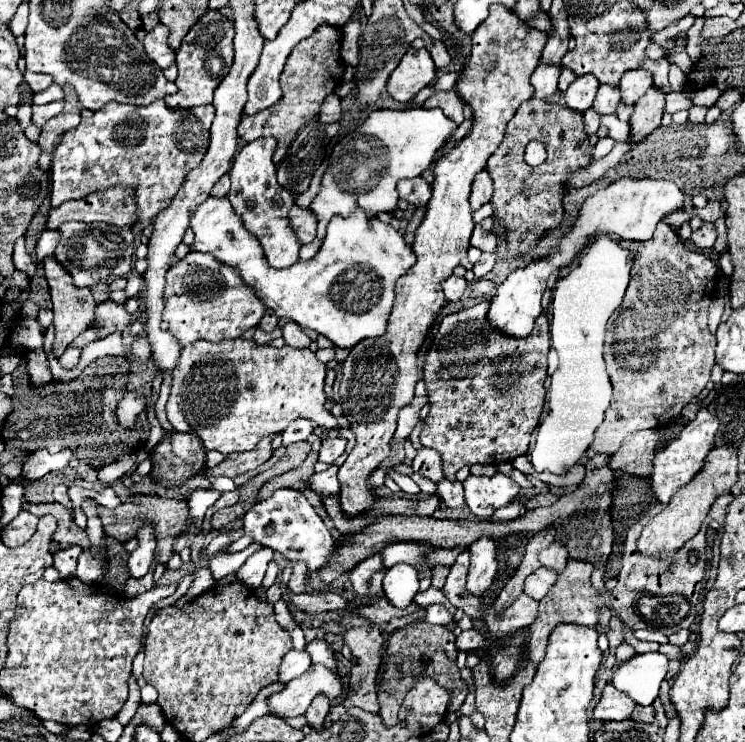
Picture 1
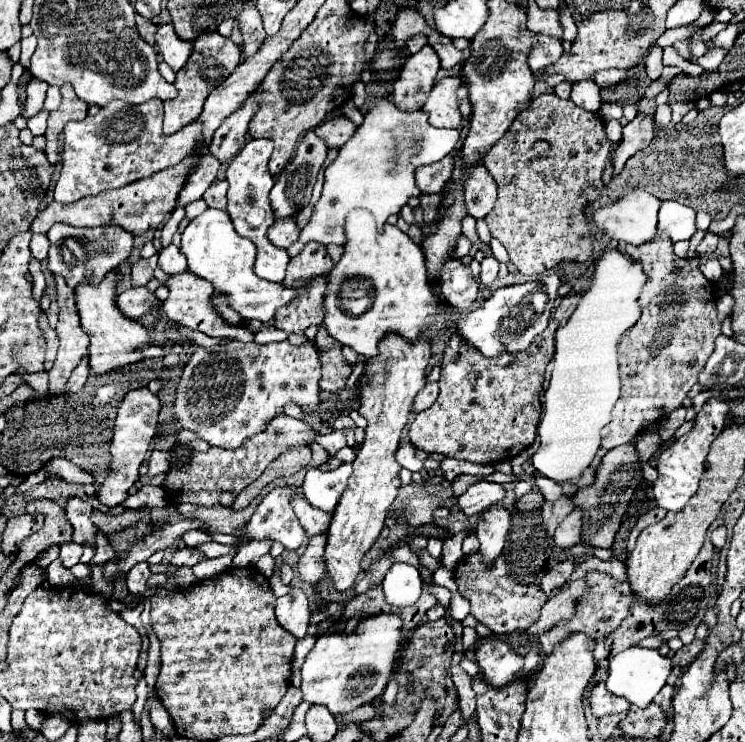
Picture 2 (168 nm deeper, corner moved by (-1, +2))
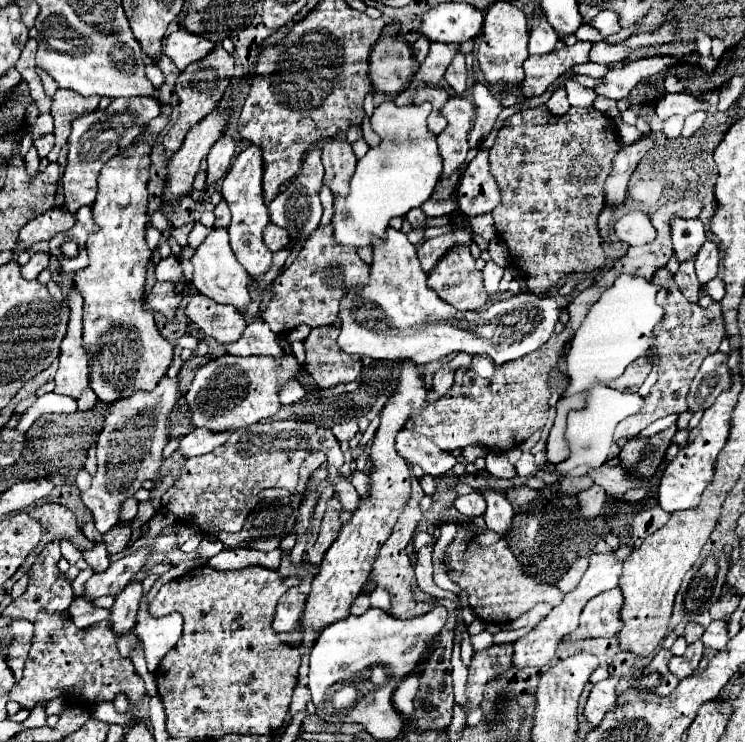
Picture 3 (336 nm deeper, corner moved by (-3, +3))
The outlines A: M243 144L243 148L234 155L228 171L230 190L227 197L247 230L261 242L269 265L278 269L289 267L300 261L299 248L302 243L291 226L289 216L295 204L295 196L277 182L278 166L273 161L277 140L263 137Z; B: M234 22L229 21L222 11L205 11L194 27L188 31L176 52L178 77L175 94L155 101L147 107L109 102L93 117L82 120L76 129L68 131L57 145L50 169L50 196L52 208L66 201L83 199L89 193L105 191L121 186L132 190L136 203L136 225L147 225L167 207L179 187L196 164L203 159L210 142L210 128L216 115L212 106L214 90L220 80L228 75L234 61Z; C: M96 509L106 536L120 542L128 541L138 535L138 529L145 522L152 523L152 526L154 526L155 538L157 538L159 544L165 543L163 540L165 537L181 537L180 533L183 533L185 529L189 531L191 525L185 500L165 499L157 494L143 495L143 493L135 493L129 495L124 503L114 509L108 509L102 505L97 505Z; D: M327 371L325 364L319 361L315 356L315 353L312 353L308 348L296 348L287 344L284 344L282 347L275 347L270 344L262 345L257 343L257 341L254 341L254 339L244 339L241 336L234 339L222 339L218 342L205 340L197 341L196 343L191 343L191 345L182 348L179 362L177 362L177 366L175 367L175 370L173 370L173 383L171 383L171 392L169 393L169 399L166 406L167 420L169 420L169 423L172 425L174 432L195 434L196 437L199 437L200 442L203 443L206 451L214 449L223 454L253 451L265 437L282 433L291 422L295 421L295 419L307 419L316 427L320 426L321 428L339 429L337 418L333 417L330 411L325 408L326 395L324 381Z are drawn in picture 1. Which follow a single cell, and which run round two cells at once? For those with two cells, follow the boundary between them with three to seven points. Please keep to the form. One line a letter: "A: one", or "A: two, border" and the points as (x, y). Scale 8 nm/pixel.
A: one
B: two, border (164, 99), (165, 103), (174, 109), (186, 109), (199, 104), (211, 104)
C: one
D: one

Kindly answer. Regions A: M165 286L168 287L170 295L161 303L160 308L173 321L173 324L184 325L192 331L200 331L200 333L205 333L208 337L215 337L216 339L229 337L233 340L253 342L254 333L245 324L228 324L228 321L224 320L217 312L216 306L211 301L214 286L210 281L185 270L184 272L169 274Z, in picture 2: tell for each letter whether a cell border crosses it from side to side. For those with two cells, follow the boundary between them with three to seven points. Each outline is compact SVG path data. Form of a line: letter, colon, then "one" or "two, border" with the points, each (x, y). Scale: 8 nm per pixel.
A: one

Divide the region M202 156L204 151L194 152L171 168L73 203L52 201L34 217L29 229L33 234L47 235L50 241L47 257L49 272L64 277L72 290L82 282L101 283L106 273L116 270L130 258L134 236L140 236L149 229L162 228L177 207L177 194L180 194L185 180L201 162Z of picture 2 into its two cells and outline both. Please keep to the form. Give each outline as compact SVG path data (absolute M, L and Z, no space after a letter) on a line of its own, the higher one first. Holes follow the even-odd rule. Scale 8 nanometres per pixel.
M204 151L194 152L192 156L185 157L180 164L171 168L152 173L152 176L128 183L123 187L78 199L73 203L57 203L54 200L44 210L39 211L29 230L33 234L45 234L55 223L73 227L116 225L132 236L140 236L149 229L161 229L170 213L177 207L177 194L180 194L185 180L189 174L192 174L193 168L201 162L202 156L204 156Z
M55 223L45 235L50 241L47 269L54 276L64 277L72 290L82 282L101 283L106 273L130 258L134 248L134 236L116 225L73 227Z

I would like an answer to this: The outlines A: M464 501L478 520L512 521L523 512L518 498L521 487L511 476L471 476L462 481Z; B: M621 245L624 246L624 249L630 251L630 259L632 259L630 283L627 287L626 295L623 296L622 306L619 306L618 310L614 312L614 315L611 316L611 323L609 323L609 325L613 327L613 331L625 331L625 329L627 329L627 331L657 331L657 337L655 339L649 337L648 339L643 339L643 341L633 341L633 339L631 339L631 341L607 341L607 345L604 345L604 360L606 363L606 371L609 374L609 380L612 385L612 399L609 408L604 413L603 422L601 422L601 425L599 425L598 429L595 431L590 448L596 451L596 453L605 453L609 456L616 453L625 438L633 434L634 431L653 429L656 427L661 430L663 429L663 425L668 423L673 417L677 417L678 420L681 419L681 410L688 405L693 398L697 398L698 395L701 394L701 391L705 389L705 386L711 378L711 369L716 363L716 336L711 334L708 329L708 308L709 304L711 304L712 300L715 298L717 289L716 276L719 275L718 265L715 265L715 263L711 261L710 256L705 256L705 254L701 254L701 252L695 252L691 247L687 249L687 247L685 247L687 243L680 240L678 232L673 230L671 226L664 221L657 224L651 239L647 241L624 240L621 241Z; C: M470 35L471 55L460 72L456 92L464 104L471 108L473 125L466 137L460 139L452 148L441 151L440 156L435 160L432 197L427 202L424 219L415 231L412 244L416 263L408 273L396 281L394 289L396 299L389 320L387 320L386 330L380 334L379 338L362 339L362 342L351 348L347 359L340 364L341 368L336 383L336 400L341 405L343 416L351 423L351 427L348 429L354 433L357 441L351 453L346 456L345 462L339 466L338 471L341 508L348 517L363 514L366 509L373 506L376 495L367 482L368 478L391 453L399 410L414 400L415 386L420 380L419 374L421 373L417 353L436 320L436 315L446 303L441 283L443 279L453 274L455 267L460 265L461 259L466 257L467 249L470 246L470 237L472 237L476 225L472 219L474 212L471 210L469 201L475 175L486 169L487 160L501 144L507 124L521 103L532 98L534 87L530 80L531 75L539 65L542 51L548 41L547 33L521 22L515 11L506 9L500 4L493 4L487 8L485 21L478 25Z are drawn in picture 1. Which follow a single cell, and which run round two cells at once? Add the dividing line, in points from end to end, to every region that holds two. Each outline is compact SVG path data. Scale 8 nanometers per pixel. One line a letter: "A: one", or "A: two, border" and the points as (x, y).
A: two, border (517, 500), (514, 500), (506, 507), (502, 506), (496, 509), (490, 517), (491, 519)
B: one
C: one

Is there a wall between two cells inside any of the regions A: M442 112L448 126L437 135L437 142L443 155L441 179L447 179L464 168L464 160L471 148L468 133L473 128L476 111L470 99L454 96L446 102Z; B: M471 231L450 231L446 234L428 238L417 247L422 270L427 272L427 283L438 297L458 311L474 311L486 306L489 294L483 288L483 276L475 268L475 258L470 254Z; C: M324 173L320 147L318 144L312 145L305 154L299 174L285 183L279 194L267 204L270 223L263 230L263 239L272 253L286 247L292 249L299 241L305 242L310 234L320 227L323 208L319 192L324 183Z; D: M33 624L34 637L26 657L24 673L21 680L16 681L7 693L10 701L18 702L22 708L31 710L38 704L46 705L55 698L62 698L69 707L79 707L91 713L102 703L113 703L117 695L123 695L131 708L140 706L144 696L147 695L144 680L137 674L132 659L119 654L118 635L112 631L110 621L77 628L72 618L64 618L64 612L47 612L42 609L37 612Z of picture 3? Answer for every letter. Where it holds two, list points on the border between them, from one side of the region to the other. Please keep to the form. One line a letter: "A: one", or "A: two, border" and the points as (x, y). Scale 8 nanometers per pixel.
A: one
B: two, border (468, 247), (465, 244), (454, 245), (427, 273)
C: two, border (270, 223), (279, 225), (287, 232), (290, 240), (287, 246)
D: one

